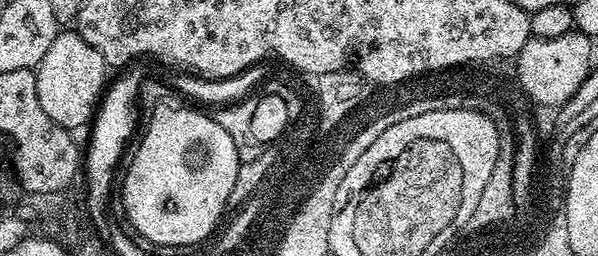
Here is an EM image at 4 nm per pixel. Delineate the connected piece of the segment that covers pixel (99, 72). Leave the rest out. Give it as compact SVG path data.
M57 31L54 42L50 42L50 50L46 50L42 62L34 71L38 82L38 102L42 102L42 110L46 110L46 114L54 118L58 126L77 130L95 117L106 91L110 68L102 54L98 54L98 50L94 50L94 46L90 46L90 42L86 42L79 32Z

